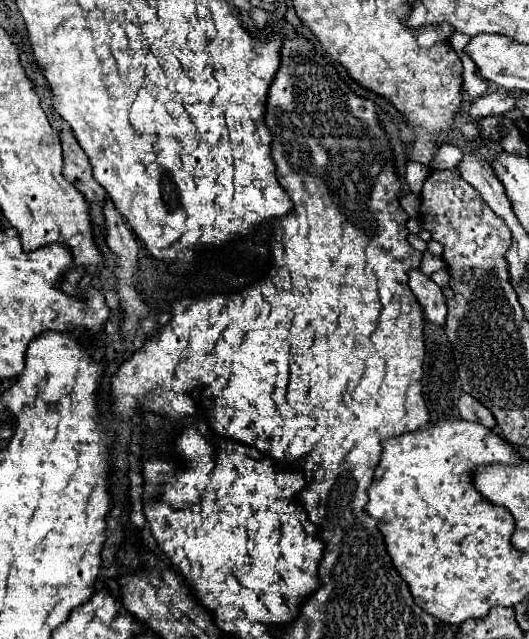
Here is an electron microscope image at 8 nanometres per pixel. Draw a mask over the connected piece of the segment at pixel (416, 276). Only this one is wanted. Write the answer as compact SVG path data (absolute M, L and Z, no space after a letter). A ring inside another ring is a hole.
M420 269L410 271L410 289L416 295L418 303L424 307L424 317L426 321L444 327L446 321L446 297L442 293L442 289L432 283L430 277L426 277Z

